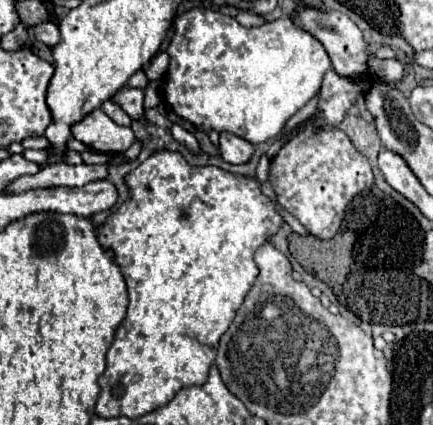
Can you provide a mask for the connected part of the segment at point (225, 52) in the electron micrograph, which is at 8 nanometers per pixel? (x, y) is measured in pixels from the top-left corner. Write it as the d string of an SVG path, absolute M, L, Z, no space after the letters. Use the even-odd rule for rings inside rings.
M194 8L176 16L174 28L176 34L168 46L170 66L162 76L164 102L170 104L170 108L182 120L202 130L234 132L252 144L276 138L282 132L286 120L318 94L324 74L332 70L332 62L324 46L308 32L302 32L302 28L294 28L286 14L262 26L244 28L232 16L222 12Z

